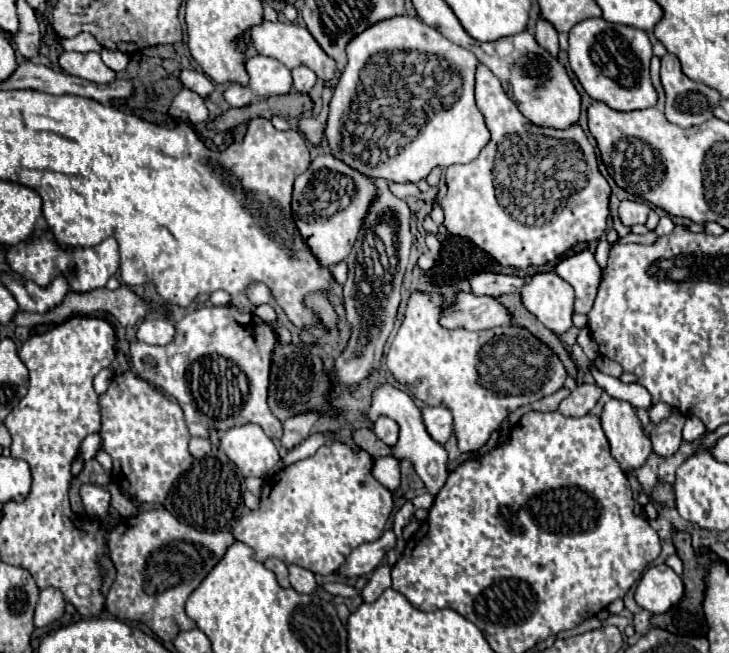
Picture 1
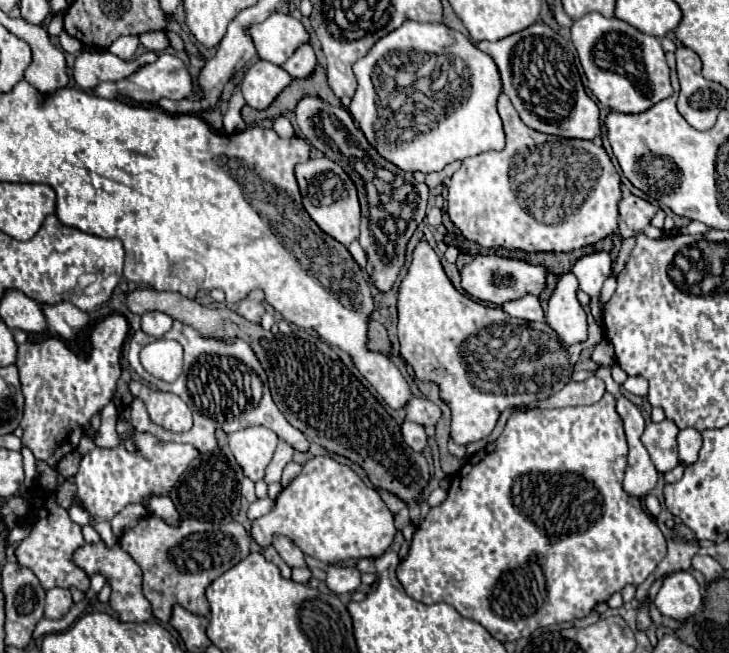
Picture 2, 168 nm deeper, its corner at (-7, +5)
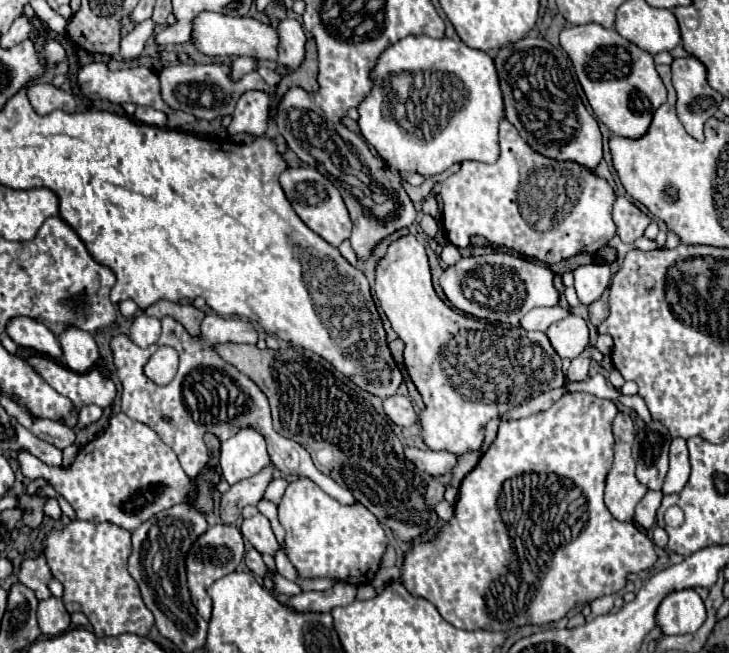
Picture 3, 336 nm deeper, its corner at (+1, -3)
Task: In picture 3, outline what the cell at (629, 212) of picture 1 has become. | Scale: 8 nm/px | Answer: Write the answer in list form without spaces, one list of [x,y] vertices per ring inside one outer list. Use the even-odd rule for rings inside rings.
[[[617,197],[613,205],[613,221],[617,225],[617,235],[623,243],[633,243],[651,223],[651,219],[625,197]]]

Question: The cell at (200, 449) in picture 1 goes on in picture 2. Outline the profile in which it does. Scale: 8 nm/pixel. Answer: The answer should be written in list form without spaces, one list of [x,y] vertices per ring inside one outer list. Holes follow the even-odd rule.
[[[119,419],[117,433],[121,443],[113,449],[95,447],[87,455],[83,455],[79,471],[73,477],[77,485],[77,495],[81,499],[81,507],[103,521],[111,521],[111,517],[115,517],[115,513],[119,513],[129,503],[145,505],[153,495],[169,495],[173,485],[189,467],[189,463],[199,455],[193,445],[167,443],[159,441],[159,437],[151,433],[139,433],[125,419]],[[127,439],[133,439],[137,451],[125,449]]]

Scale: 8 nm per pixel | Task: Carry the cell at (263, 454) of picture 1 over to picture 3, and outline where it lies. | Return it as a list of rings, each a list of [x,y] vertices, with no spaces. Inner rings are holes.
[[[241,429],[235,437],[221,441],[221,469],[229,485],[235,485],[269,465],[263,437],[255,429]]]

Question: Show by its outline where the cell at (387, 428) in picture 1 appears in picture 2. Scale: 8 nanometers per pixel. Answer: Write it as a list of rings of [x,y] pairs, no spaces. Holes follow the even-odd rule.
[[[405,421],[405,423],[401,425],[401,431],[403,431],[405,443],[407,443],[413,451],[423,451],[423,449],[427,447],[427,433],[425,433],[423,425]]]

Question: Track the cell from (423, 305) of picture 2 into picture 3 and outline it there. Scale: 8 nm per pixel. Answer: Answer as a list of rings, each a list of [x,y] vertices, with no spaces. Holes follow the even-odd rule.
[[[413,235],[401,237],[389,245],[385,259],[377,267],[375,293],[393,331],[405,343],[405,367],[425,401],[425,409],[419,413],[423,425],[423,441],[433,451],[449,451],[455,455],[475,451],[483,445],[485,425],[489,419],[499,417],[531,401],[533,397],[539,397],[541,393],[565,385],[561,357],[555,353],[545,333],[525,331],[521,327],[507,329],[495,323],[467,317],[441,301],[431,283],[425,247]]]

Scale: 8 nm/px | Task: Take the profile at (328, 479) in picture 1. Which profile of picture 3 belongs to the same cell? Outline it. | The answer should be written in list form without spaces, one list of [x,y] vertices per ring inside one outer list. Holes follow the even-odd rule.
[[[299,477],[289,483],[277,517],[285,529],[285,553],[301,577],[331,577],[357,587],[373,581],[387,537],[367,507],[361,503],[341,505],[311,479]]]

